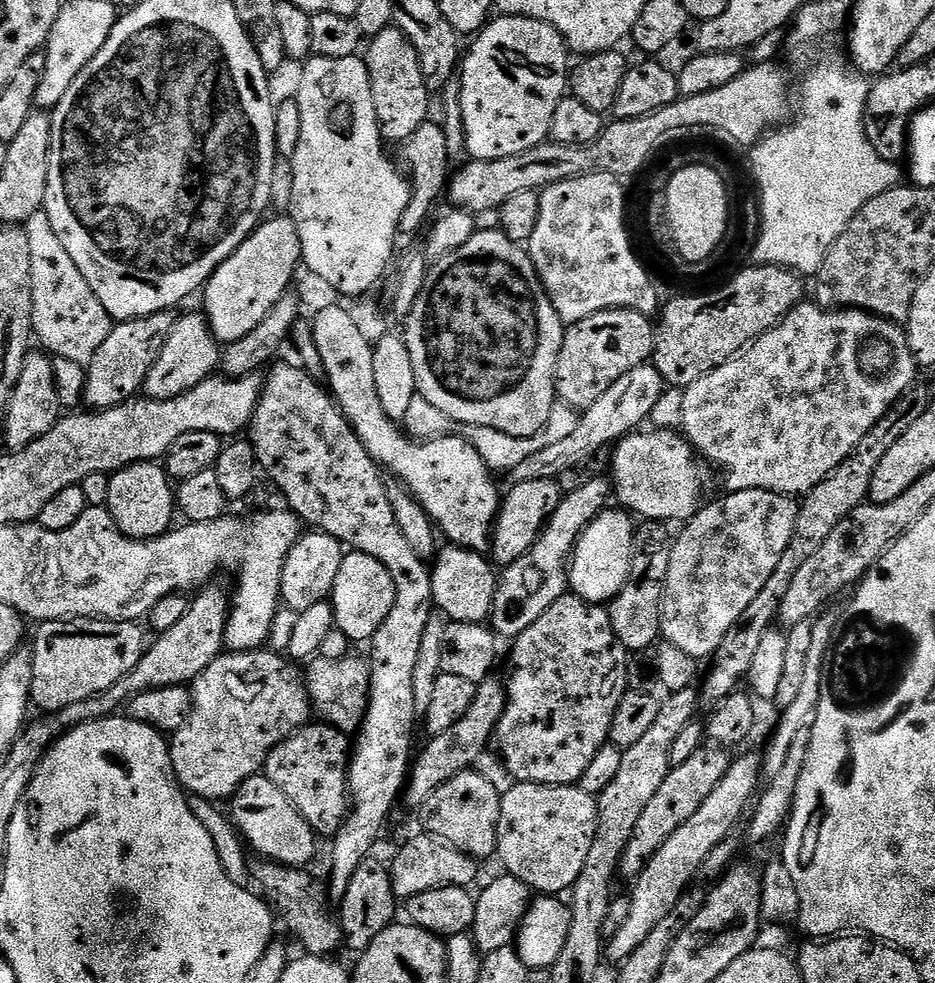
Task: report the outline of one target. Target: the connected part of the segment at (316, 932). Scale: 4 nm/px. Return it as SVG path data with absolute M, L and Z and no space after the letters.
M263 858L253 859L252 864L252 880L255 891L261 900L272 909L277 917L284 919L284 924L290 931L296 935L296 940L301 944L303 951L309 956L326 956L331 957L332 952L336 952L342 948L342 937L340 935L340 921L335 915L332 916L328 912L324 912L324 892L311 880L307 875L307 871L299 868L287 868L284 864L274 864L271 860Z

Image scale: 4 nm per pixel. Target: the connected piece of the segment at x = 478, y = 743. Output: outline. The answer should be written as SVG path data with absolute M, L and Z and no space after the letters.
M495 678L481 680L476 697L472 705L466 710L463 717L450 730L431 737L424 749L415 753L410 764L410 775L406 780L406 796L415 802L427 800L434 790L441 788L450 778L454 778L460 772L467 772L473 767L475 759L489 747L492 734L496 731L496 721L504 712L506 692L503 685Z

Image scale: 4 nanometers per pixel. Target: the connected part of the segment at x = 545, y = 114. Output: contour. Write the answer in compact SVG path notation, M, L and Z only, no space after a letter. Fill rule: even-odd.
M500 14L488 21L488 27L471 41L472 49L467 49L458 69L458 83L460 86L460 109L464 123L464 146L467 155L474 160L497 160L510 158L514 154L522 154L534 146L545 143L550 137L550 122L554 122L554 110L558 110L558 102L564 99L570 88L570 49L564 42L564 35L552 24L535 20L523 14Z

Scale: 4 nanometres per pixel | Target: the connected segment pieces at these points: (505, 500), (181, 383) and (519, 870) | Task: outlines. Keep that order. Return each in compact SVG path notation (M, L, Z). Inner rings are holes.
M556 480L515 481L509 492L503 493L500 513L492 525L490 560L493 565L507 566L525 556L534 546L554 510L560 505L561 490ZM500 564L500 565L499 565Z
M199 311L196 312L190 313L189 316L181 315L176 321L174 330L170 330L170 338L166 338L154 366L150 366L150 374L144 380L142 392L147 399L178 398L178 394L194 390L194 386L198 386L217 371L221 345L213 336L207 319Z
M516 782L509 792L500 798L500 817L496 827L496 851L504 863L503 871L509 876L522 881L536 894L564 894L571 889L572 883L582 872L586 864L586 854L594 844L596 833L597 797L586 794L578 786L567 784L526 784Z

